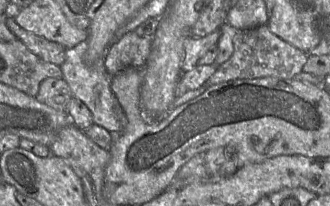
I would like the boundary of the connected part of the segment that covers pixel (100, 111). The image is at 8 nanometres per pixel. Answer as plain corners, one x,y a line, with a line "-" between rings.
85,40
73,48
65,49
65,59
60,66
62,79
68,84
73,97
82,101
90,110
93,123
105,128
113,135
118,135
123,130
123,121
120,118
122,108
110,88
111,76
104,69
104,58
95,65
85,63
84,55
87,46

